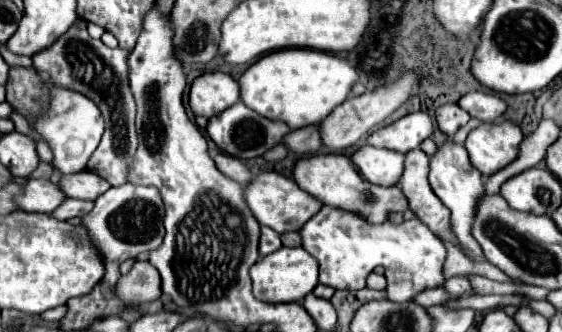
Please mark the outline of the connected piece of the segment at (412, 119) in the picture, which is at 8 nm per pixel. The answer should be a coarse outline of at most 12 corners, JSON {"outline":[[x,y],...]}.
{"outline":[[413,112],[367,136],[367,144],[407,154],[433,132]]}

